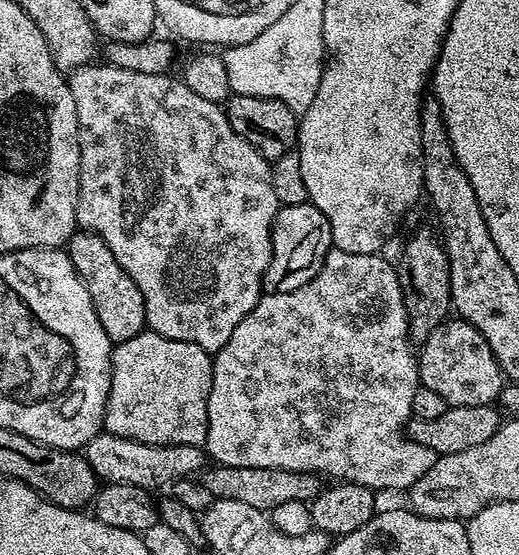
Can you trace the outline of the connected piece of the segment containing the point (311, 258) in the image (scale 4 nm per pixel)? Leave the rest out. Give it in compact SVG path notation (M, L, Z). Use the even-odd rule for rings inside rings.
M307 201L291 207L279 206L272 228L272 257L262 278L263 292L271 295L300 289L300 285L316 277L331 249L330 222L328 217L324 217L324 213L320 213L320 209L314 207L313 203Z

